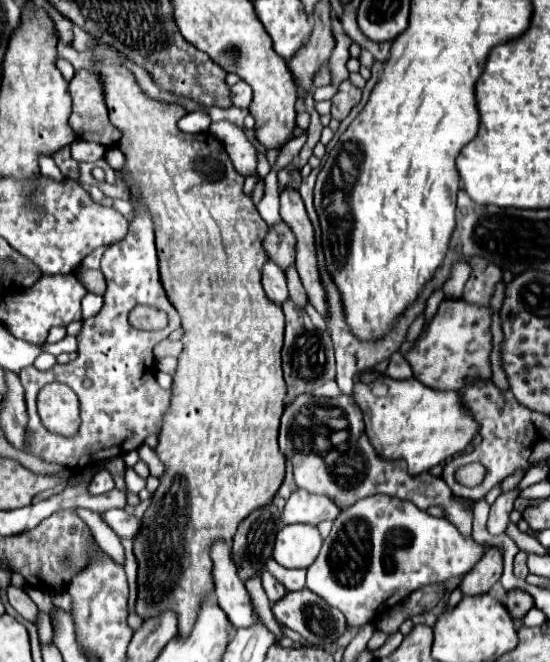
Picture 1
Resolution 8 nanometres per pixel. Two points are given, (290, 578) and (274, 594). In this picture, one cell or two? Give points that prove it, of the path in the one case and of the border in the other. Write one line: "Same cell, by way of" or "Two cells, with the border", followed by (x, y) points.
Two cells, with the border (265, 570), (268, 570), (278, 581), (280, 581), (280, 583), (282, 583), (282, 585), (286, 587), (287, 592)

